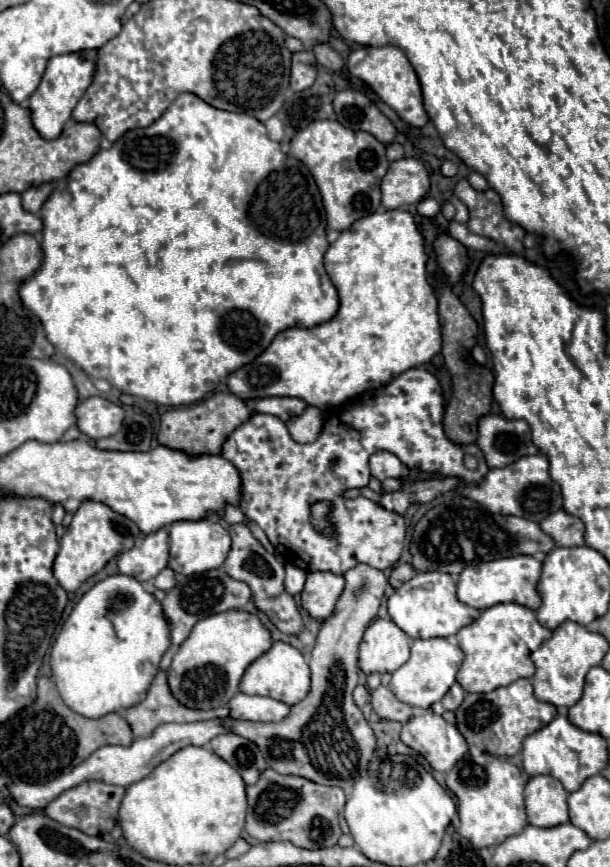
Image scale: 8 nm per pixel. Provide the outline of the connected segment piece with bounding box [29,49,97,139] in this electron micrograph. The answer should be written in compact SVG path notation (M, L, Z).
M89 49L89 51L79 51L49 59L49 69L45 71L37 91L29 99L31 123L43 139L57 139L59 133L63 131L63 125L71 119L71 111L75 109L77 101L83 97L85 89L91 85L95 55L97 51Z

